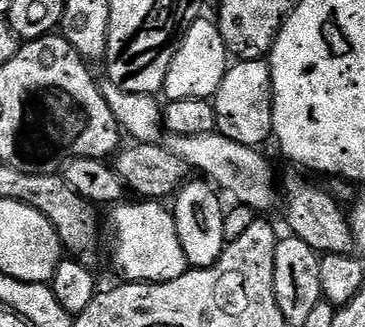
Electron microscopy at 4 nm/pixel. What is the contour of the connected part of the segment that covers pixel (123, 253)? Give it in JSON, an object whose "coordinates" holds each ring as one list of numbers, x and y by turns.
{"coordinates":[[157,200,122,201,112,207,113,230,117,233,117,266,125,282,166,282,190,269,183,244,179,244,177,222]]}

